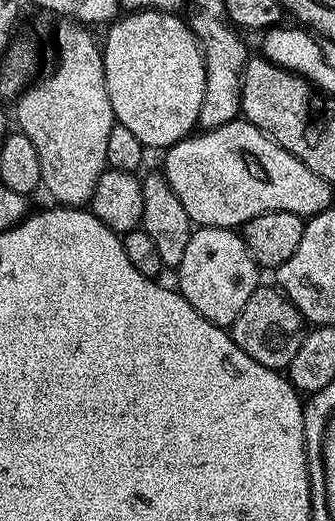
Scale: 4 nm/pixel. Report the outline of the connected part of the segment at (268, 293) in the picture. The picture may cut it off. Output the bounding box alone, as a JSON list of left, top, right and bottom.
[231,286,307,370]

